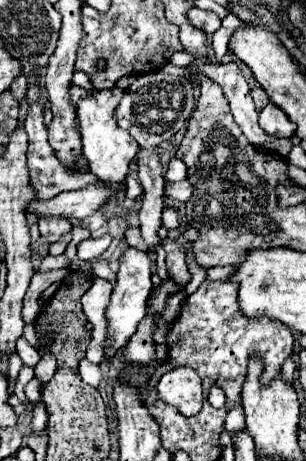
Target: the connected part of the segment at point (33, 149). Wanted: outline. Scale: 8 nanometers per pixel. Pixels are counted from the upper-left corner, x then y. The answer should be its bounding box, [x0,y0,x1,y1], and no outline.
[24,73,99,199]

